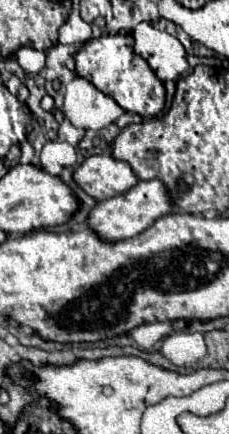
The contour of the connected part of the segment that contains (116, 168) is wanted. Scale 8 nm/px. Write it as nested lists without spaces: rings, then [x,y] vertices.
[[[96,154],[86,158],[74,170],[74,182],[88,196],[100,202],[128,192],[138,182],[138,178],[126,162],[114,160],[110,154]]]

